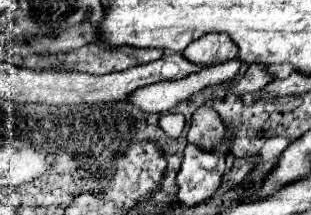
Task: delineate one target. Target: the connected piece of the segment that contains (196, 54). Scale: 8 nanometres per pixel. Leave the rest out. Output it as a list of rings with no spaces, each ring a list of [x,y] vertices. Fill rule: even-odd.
[[[212,32],[212,34],[206,34],[206,36],[194,40],[192,44],[188,44],[182,54],[190,62],[196,62],[196,64],[214,64],[214,62],[224,62],[224,52],[226,52],[224,46],[230,46],[228,48],[230,56],[236,56],[238,48],[232,42],[232,38],[228,34]]]

